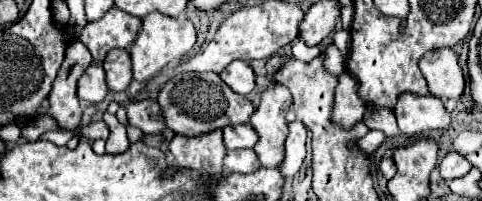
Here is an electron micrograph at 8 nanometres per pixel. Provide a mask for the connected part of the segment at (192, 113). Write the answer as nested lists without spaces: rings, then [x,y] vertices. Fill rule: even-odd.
[[[189,72],[175,76],[159,90],[157,102],[161,106],[167,128],[181,136],[197,136],[231,124],[247,124],[251,114],[255,112],[251,100],[235,94],[215,72]]]

